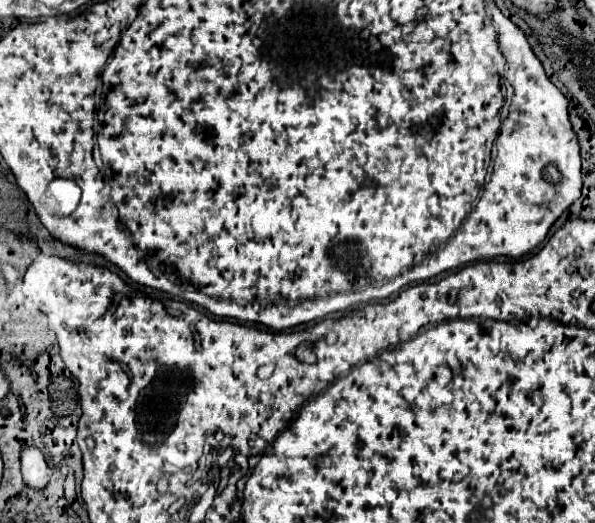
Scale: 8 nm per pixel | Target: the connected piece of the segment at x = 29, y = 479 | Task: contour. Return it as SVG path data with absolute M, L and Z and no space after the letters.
M29 446L21 452L21 474L23 474L23 482L33 490L43 490L47 486L51 478L51 470L39 448Z

